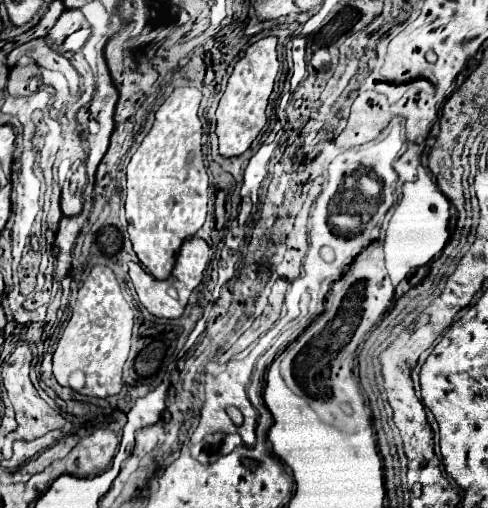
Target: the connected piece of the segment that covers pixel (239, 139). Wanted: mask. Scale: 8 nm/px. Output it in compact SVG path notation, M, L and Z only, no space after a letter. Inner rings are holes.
M264 37L252 43L246 49L242 61L236 63L226 91L216 109L216 135L218 135L218 151L222 157L238 157L242 155L252 141L258 137L262 127L266 125L266 103L274 87L274 79L278 73L278 59L276 59L276 37Z

